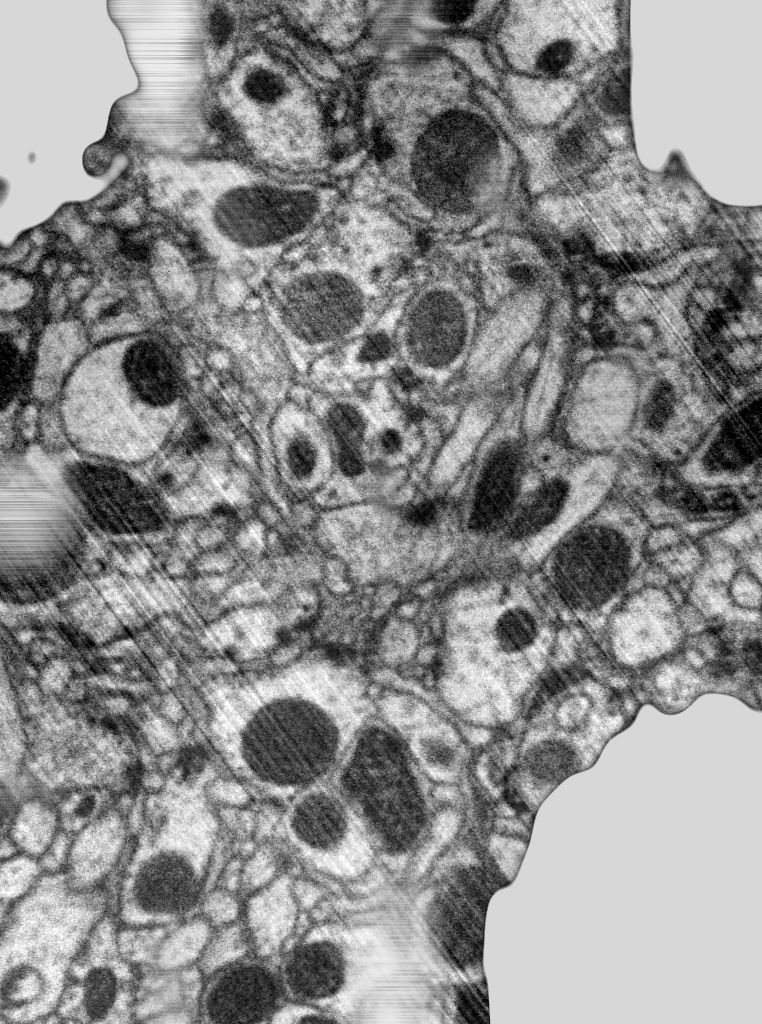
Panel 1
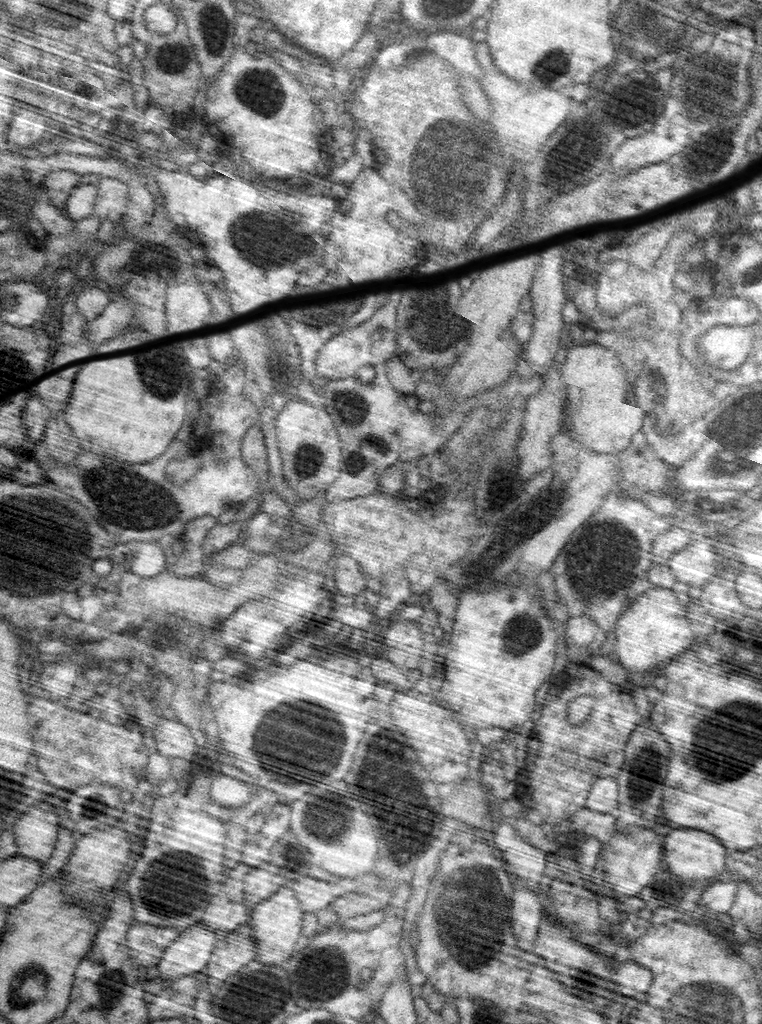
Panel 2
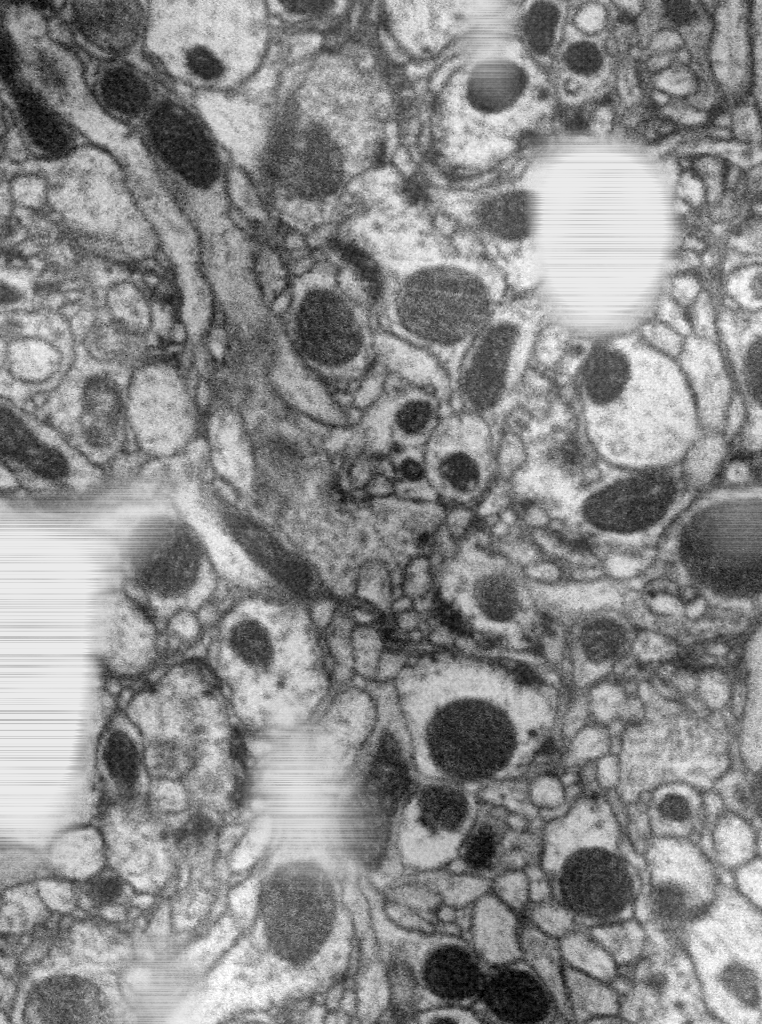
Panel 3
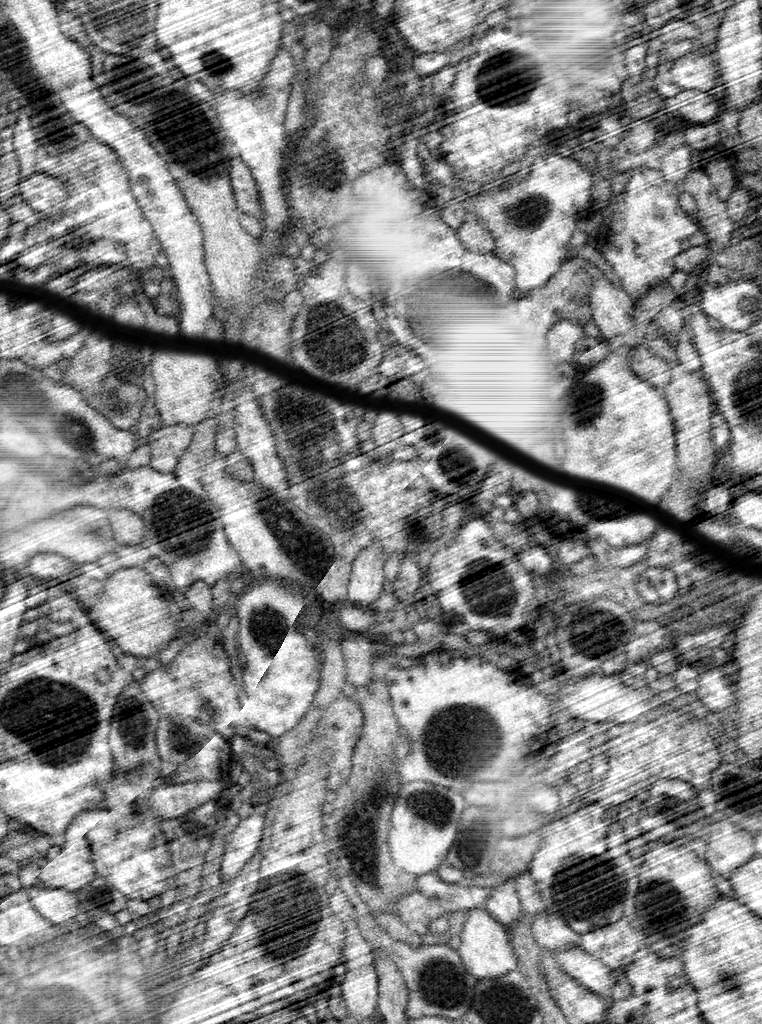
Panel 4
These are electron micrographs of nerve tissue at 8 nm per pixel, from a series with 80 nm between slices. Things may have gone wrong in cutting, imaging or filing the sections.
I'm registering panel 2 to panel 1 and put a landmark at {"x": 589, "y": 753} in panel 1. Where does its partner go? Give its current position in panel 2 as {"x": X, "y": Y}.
{"x": 597, "y": 754}

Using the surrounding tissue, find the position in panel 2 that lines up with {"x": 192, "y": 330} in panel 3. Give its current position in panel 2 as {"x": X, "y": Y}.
{"x": 554, "y": 310}

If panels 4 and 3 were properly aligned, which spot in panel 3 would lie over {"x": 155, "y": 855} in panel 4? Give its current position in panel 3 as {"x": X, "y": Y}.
{"x": 166, "y": 848}

